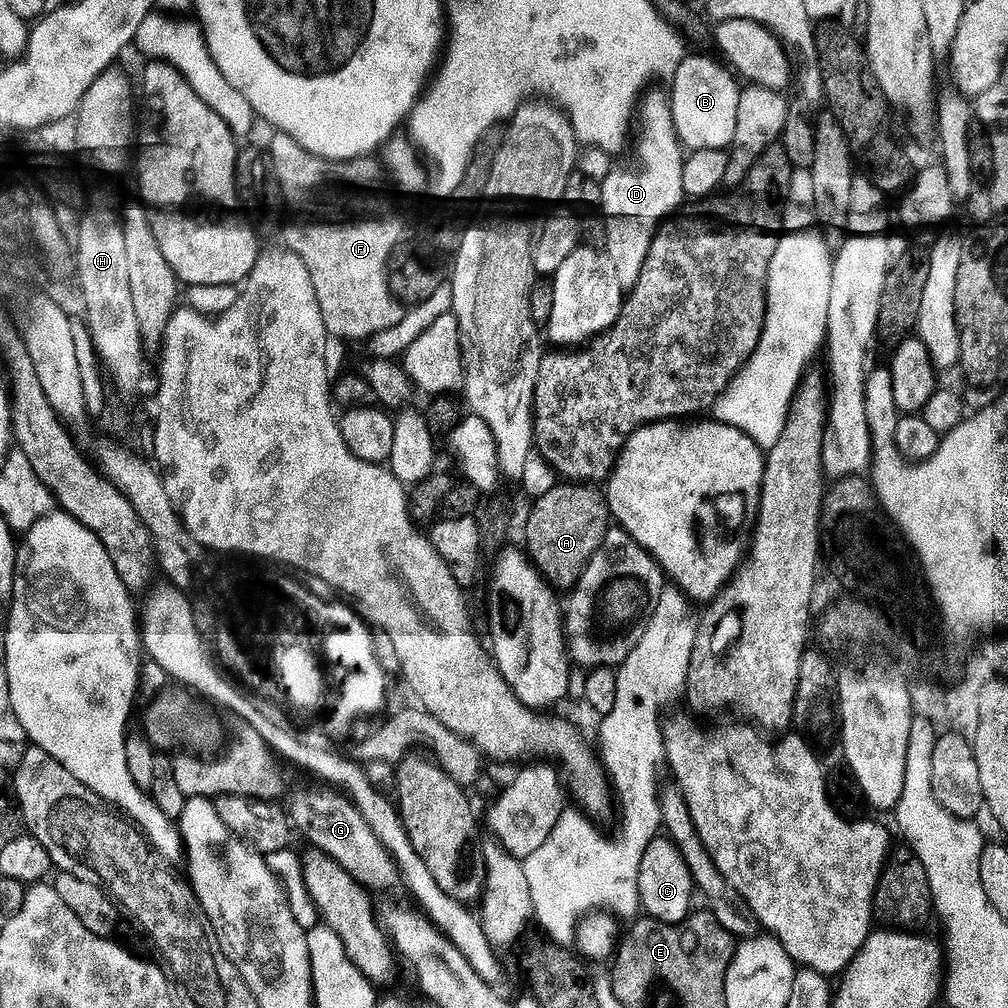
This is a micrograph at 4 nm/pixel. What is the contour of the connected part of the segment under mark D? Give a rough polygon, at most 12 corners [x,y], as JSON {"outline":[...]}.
{"outline":[[669,95],[638,108],[637,168],[600,180],[602,247],[624,290],[686,200]]}

